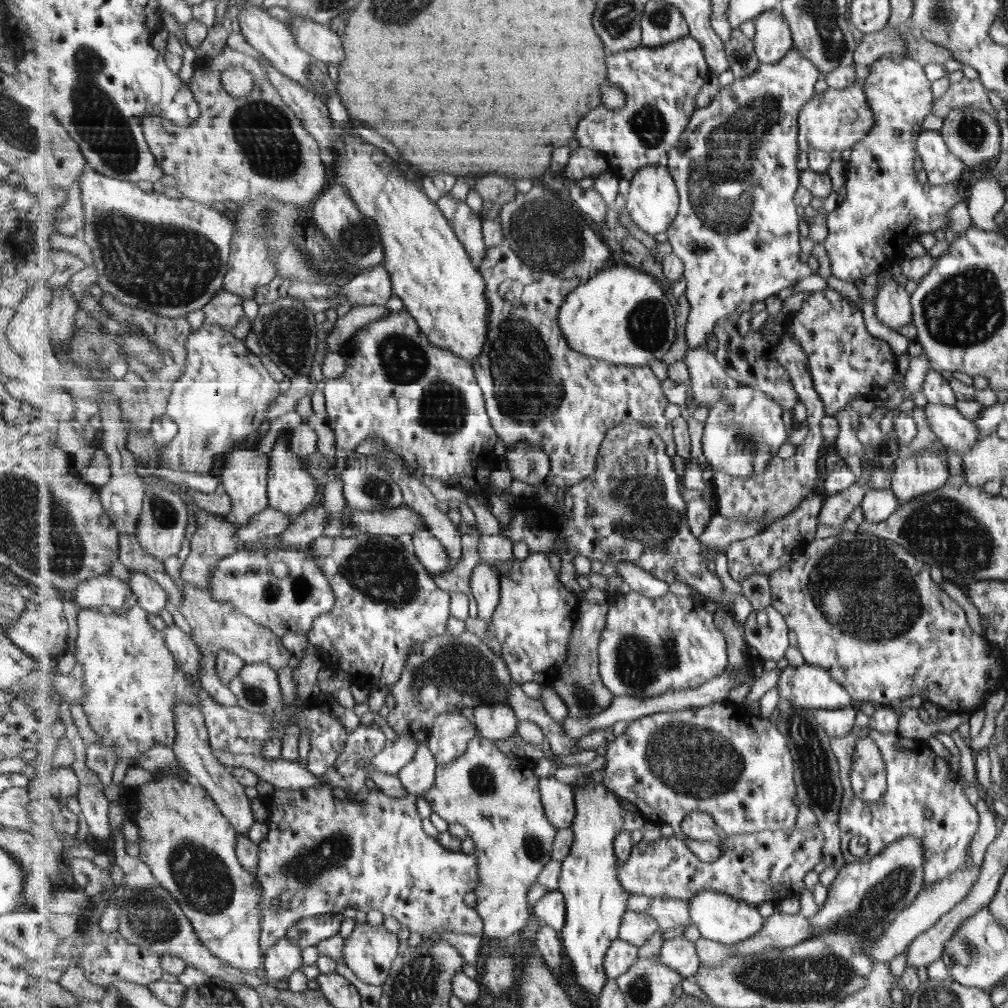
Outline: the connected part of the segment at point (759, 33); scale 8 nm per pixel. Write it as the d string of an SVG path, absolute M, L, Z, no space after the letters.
M780 8L763 12L754 26L754 43L761 63L777 64L794 48L791 27Z

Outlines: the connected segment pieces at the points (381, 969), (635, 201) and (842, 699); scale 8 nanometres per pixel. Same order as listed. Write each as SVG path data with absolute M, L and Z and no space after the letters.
M364 922L363 925L360 923L354 924L352 931L348 936L344 938L345 940L345 960L349 971L355 974L359 979L365 984L372 984L373 986L383 987L386 980L389 978L393 963L395 959L399 956L399 946L401 946L402 940L397 939L397 934L387 932L387 928L383 926L383 923L371 926L369 923Z
M667 164L646 166L638 170L630 181L625 205L630 210L632 219L643 232L648 232L651 236L661 234L661 232L667 233L680 209L680 192Z
M805 663L801 666L789 664L780 670L777 687L779 696L783 700L790 700L795 706L803 706L806 709L837 710L855 704L851 693L831 676L827 668Z

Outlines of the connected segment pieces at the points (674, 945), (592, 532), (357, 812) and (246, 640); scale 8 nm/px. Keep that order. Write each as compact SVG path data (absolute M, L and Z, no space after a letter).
M683 936L665 940L658 957L684 977L696 976L702 964L696 942L691 942Z
M623 422L617 426L615 430L610 430L607 433L606 440L603 441L602 450L598 456L598 465L596 471L593 473L593 480L589 480L589 486L573 486L565 490L565 519L563 519L563 534L568 546L575 546L575 552L579 551L582 555L585 555L591 560L599 560L601 563L607 564L618 564L619 561L629 561L633 564L639 565L641 568L647 569L652 575L655 575L661 580L665 580L669 584L671 582L680 582L684 585L689 586L698 594L698 597L704 599L713 600L717 605L718 609L726 610L731 613L733 604L733 596L725 594L725 584L717 578L714 572L709 570L707 566L707 553L703 544L698 538L691 532L691 527L687 518L687 509L689 502L682 495L680 489L680 478L677 472L673 470L672 456L666 453L666 442L662 439L662 436L657 430L645 425L639 424L639 422Z
M323 786L293 791L277 789L271 798L267 833L259 845L257 874L261 887L262 933L260 946L266 954L286 936L287 931L302 918L319 914L343 912L354 907L362 911L379 910L395 918L401 927L408 927L424 938L437 937L445 932L481 935L484 920L477 909L465 904L464 897L479 889L479 861L475 853L452 851L423 830L417 812L418 795L407 794L393 798L380 789L363 792L356 799L348 799L338 792L321 790Z
M184 580L179 584L183 587L184 593L180 612L191 626L192 637L202 652L202 662L200 662L200 669L202 670L201 684L219 704L225 707L238 705L238 698L229 688L229 684L221 684L219 678L215 675L215 658L217 658L219 650L225 649L236 654L245 664L267 663L277 672L289 666L291 654L285 648L281 637L270 628L257 624L246 614L234 611L234 604L231 604L231 602L224 603L215 600L209 589L204 590L204 588L190 584L190 582L184 582Z

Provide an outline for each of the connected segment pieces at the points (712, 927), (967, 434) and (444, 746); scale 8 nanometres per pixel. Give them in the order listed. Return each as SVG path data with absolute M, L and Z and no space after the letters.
M702 889L699 895L691 897L689 901L692 922L700 931L701 936L726 944L729 948L739 946L748 938L755 937L762 929L766 919L759 914L757 906L727 894L711 892L711 890Z
M925 404L923 416L935 438L953 454L965 452L981 437L978 423L963 418L954 407Z
M446 712L438 716L429 742L429 749L439 765L449 765L465 755L473 738L480 735L476 724L461 713Z

